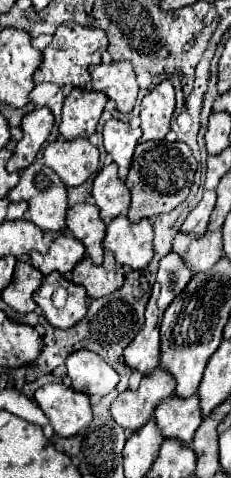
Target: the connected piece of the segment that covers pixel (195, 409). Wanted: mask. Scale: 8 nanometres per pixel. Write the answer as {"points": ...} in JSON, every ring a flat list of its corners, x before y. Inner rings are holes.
{"points":[[167,398,155,410,155,422,161,430,163,438,175,438,189,446,193,442,193,434,203,420,199,398]]}

